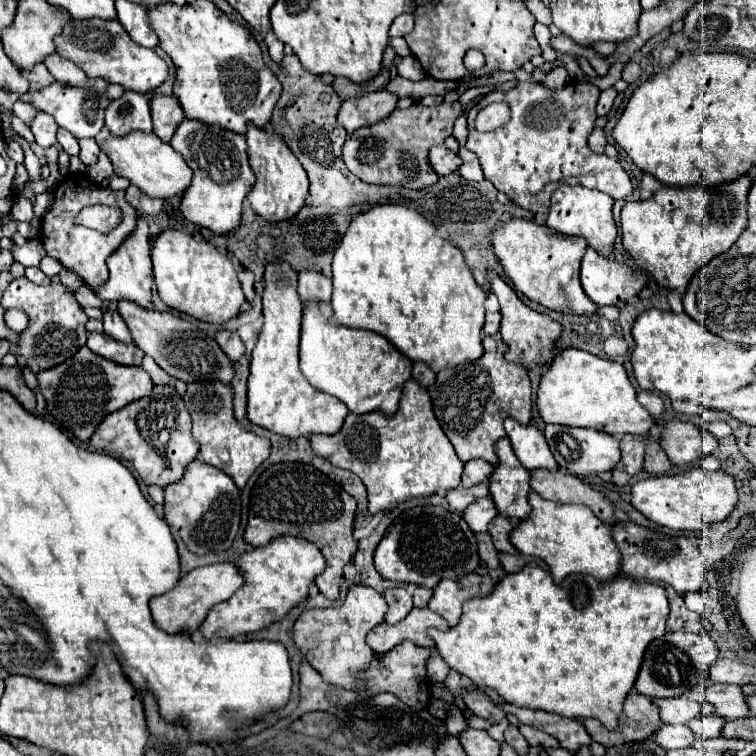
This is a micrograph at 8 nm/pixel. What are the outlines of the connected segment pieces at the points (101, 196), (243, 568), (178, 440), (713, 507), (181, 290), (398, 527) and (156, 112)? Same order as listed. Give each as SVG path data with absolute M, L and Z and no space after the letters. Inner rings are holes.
M62 180L54 190L54 202L50 206L50 210L42 216L42 228L40 228L40 240L48 252L48 256L56 258L64 268L76 272L86 286L90 288L98 288L100 284L104 284L108 280L108 268L106 268L106 258L126 240L126 236L134 230L138 214L136 210L126 202L124 192L122 190L112 190L112 188L104 188L104 186L96 186L96 184L86 184L86 182L78 182L82 188L76 188L72 184L72 188L68 188L62 196ZM92 204L106 204L106 206L118 206L122 208L122 222L108 234L100 234L92 228L86 226L78 226L74 224L74 216L82 206L92 206Z
M280 536L276 540L270 540L266 546L258 546L240 556L240 560L236 560L236 566L244 576L244 584L228 600L216 604L206 620L200 624L206 640L212 640L212 634L220 638L252 634L282 620L290 608L306 600L308 586L318 574L324 572L326 560L316 544L304 538Z
M170 384L154 386L150 396L108 414L92 434L90 446L98 452L130 462L144 484L156 484L162 488L178 482L184 468L198 456L198 442L190 434L190 414L182 396Z
M692 466L682 474L664 474L638 480L632 486L632 506L648 520L672 530L704 530L708 524L722 522L734 510L736 500L738 494L730 474L724 470L706 472L700 466Z
M162 230L152 242L152 262L158 294L170 308L214 324L228 322L240 312L244 294L236 268L230 258L218 252L210 242L196 242L186 230Z
M432 504L404 510L392 522L388 534L380 540L374 552L374 566L384 578L426 588L434 588L444 578L456 580L470 574L478 568L478 564L480 558L476 552L476 538L464 518Z
M154 94L150 100L150 108L152 108L152 120L154 120L154 134L160 140L170 142L174 130L184 120L184 112L178 98Z

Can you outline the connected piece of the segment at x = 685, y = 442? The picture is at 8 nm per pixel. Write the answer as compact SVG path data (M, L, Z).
M672 418L660 428L660 446L672 464L696 464L704 456L700 448L700 428L696 424Z

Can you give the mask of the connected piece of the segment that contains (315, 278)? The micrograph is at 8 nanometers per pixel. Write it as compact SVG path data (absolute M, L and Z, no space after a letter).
M300 270L298 272L298 294L302 302L308 302L308 300L330 302L332 280L316 270Z

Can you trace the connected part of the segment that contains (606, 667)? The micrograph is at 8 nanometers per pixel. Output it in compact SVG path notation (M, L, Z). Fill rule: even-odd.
M530 562L520 572L506 574L488 596L466 600L464 608L462 608L462 618L456 626L452 626L446 632L430 628L428 636L436 642L436 648L438 648L440 656L444 658L444 662L452 670L468 676L478 688L486 688L486 686L494 688L506 702L516 704L516 706L524 706L524 708L532 708L532 710L546 710L546 712L554 712L554 714L560 714L560 716L566 716L566 718L596 718L608 730L616 730L624 698L628 696L630 688L634 686L644 650L650 644L650 640L654 640L656 636L660 638L664 634L666 620L668 620L668 596L666 596L666 590L658 584L636 582L636 580L630 580L626 576L614 576L612 580L600 582L594 576L588 576L588 574L572 574L572 576L566 576L562 580L562 584L554 584L546 570L542 570L536 562Z

